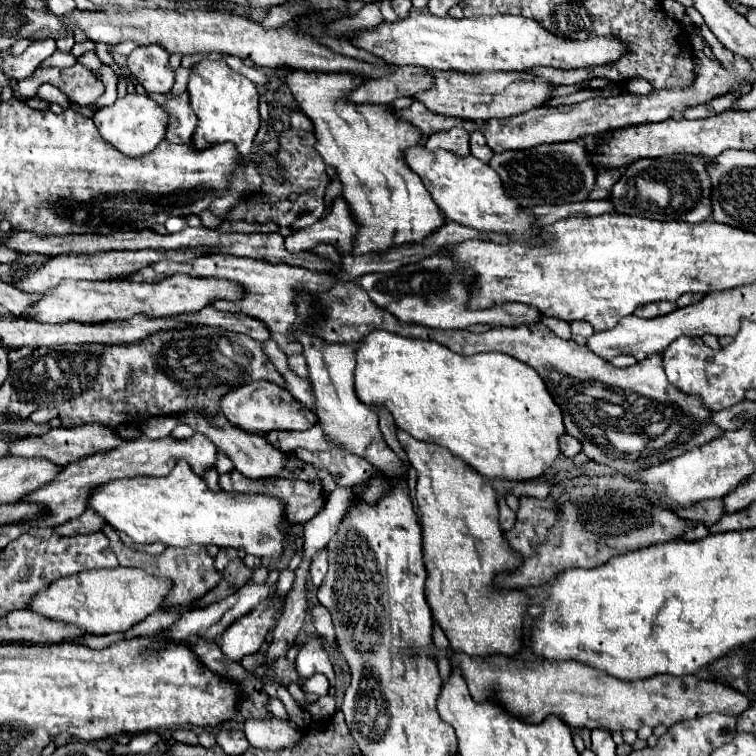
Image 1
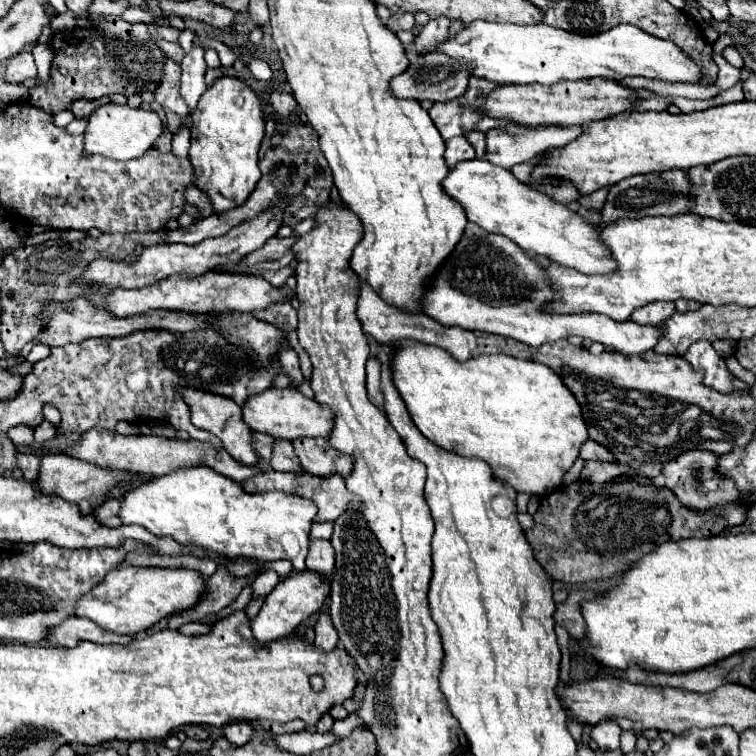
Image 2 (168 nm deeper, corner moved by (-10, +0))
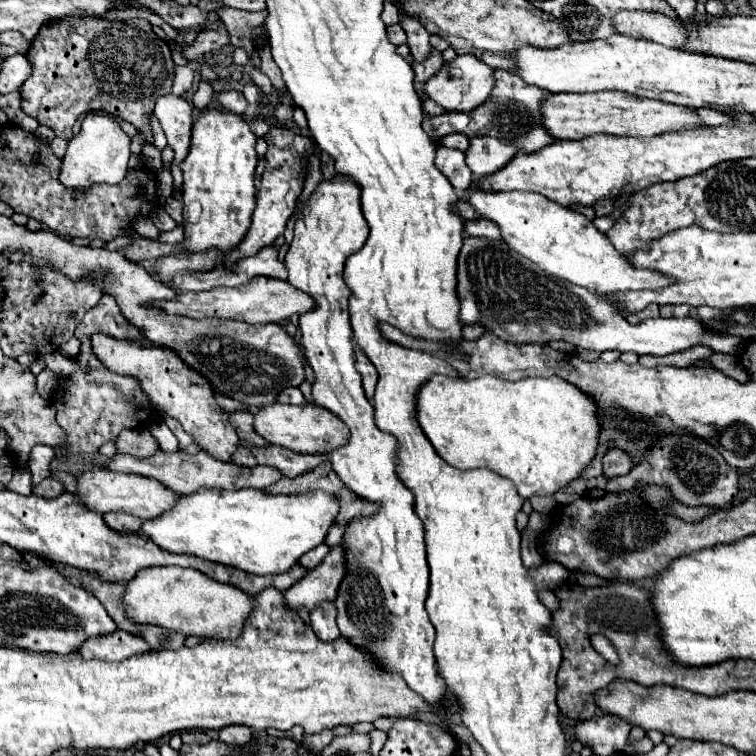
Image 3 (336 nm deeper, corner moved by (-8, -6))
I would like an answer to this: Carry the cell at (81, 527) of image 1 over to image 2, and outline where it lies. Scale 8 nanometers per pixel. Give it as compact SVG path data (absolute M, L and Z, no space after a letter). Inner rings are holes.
M114 498L114 500L108 500L102 504L102 508L96 508L94 510L94 516L98 518L98 522L102 522L104 526L110 526L110 528L118 528L122 524L120 516L120 500Z

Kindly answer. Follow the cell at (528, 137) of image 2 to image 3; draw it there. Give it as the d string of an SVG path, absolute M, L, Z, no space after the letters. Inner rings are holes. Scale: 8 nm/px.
M478 136L472 138L470 148L466 150L466 164L470 164L476 178L484 178L502 170L516 154L518 148L512 144L492 136Z

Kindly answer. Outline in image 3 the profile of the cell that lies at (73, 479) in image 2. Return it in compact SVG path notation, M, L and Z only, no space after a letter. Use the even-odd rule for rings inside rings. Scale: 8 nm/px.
M94 468L88 472L82 472L76 478L76 492L74 496L88 508L96 510L98 514L106 512L128 512L132 516L138 516L142 520L160 516L170 504L174 504L176 492L162 486L160 482L136 474L120 474L120 472L108 472L104 468Z

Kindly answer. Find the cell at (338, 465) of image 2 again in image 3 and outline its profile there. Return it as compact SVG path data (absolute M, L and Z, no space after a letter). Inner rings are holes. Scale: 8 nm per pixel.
M250 446L250 450L254 452L258 464L272 466L288 478L302 476L302 474L318 468L320 464L328 462L328 456L324 456L324 454L300 454L300 452L282 448L282 446L266 446L266 448Z

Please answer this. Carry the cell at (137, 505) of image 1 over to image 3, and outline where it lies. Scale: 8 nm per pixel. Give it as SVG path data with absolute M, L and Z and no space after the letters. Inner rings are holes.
M200 488L198 492L192 494L180 494L174 506L170 506L170 510L152 520L144 520L140 530L144 536L148 536L154 544L158 544L166 552L200 556L212 562L246 570L250 574L280 574L288 572L294 564L298 564L302 554L324 542L324 536L332 526L336 512L338 502L334 502L332 496L322 490L302 496L266 496L262 490L230 492L230 490Z

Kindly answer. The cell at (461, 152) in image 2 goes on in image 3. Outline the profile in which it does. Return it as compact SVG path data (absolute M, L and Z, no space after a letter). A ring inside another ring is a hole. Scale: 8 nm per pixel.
M438 146L436 152L436 168L448 176L450 184L458 194L462 194L472 184L472 170L466 164L466 154L456 148Z

